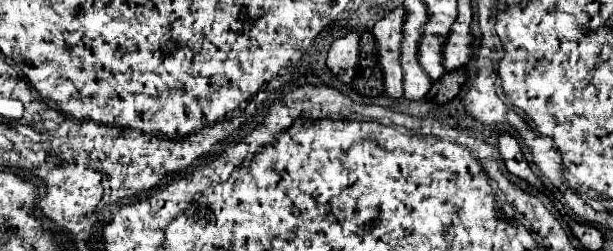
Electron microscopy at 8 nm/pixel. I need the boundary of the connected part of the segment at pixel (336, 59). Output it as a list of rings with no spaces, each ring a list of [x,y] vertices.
[[[348,32],[344,38],[332,42],[328,50],[326,64],[334,76],[342,78],[344,84],[350,84],[354,78],[354,70],[358,64],[358,42],[360,42],[360,34]]]

